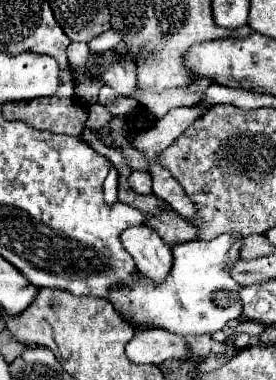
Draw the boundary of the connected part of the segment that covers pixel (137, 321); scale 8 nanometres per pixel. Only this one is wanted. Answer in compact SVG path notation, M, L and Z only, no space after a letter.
M236 232L220 234L210 242L194 240L194 242L188 242L188 244L178 244L176 248L172 248L174 266L172 266L172 270L170 270L164 284L156 286L146 276L138 274L136 282L120 286L120 288L112 288L108 300L114 304L114 308L118 312L124 312L126 320L134 326L156 326L156 328L164 328L164 330L174 332L174 334L212 336L214 332L222 330L228 320L234 320L234 318L242 316L242 302L240 302L240 296L238 296L240 284L230 276L230 268L234 266L234 262L240 260L242 244L244 244L244 238Z

